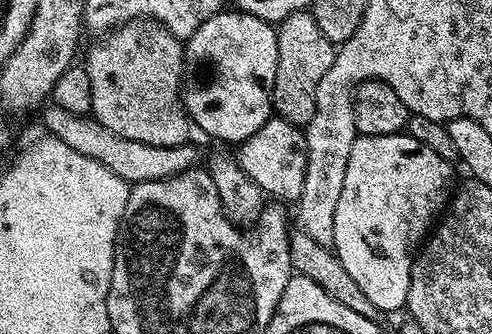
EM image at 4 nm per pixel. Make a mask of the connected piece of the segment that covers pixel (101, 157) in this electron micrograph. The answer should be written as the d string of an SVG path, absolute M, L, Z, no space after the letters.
M55 105L45 106L43 111L44 127L48 130L45 132L47 132L51 138L62 141L66 145L70 145L70 149L74 149L74 153L82 153L82 157L90 157L94 161L106 165L106 169L110 169L110 173L122 177L130 185L135 185L142 181L158 181L166 177L174 177L178 173L189 171L190 168L197 166L197 164L201 162L199 160L200 151L195 147L195 142L192 141L183 143L177 147L146 145L142 141L130 141L130 137L118 137L118 133L110 133L110 129L106 129L106 125L102 125L97 119L92 118L91 114L75 115L74 113L66 113L66 109Z

